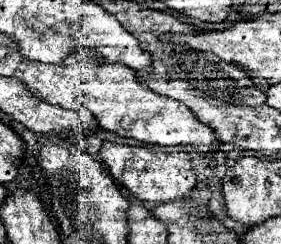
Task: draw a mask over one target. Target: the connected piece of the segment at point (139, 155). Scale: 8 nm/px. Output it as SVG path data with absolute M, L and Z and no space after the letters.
M104 143L100 149L100 159L102 165L112 173L112 177L120 185L124 185L132 197L150 205L178 201L186 197L186 193L192 191L196 183L190 165L190 155L186 151L156 151L156 149L134 147L134 145Z

